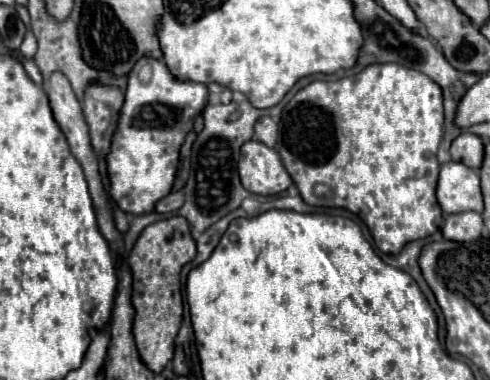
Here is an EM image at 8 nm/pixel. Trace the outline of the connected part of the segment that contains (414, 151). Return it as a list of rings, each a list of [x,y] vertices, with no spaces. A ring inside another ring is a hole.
[[[374,63],[358,75],[336,81],[312,81],[302,87],[282,111],[278,153],[308,205],[320,205],[322,201],[356,213],[368,225],[376,247],[382,253],[396,255],[406,243],[424,239],[442,225],[442,209],[436,201],[440,171],[436,151],[444,133],[442,125],[442,91],[430,77],[398,63]],[[316,185],[330,187],[330,195],[318,197],[314,193]]]

